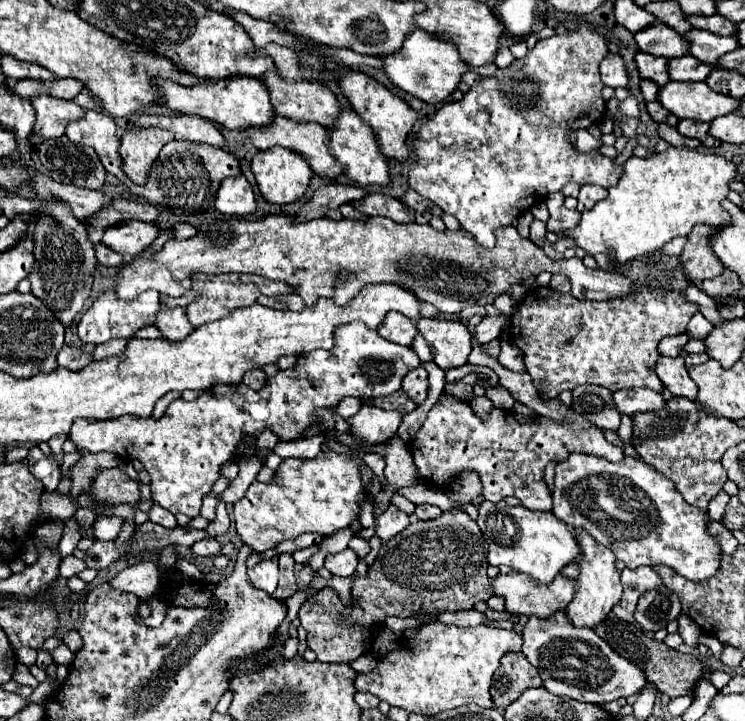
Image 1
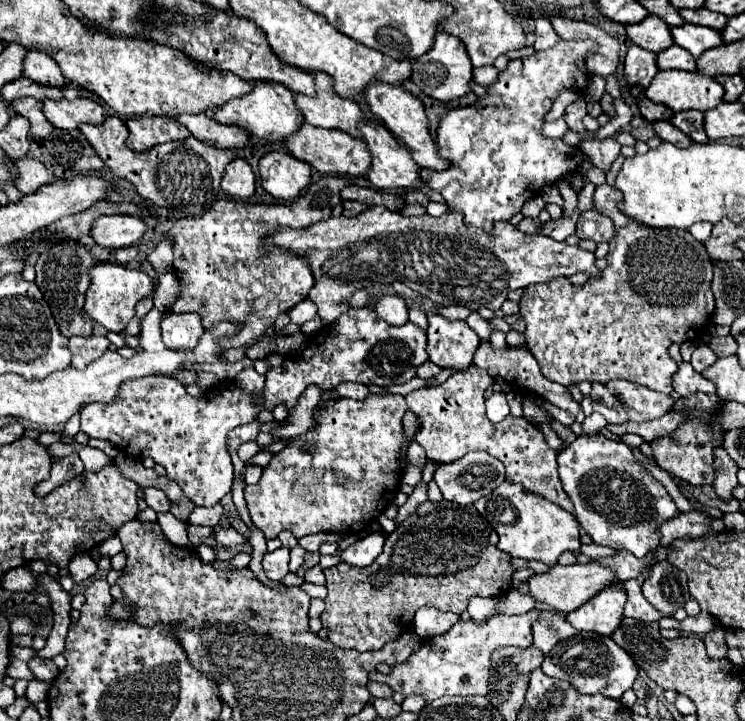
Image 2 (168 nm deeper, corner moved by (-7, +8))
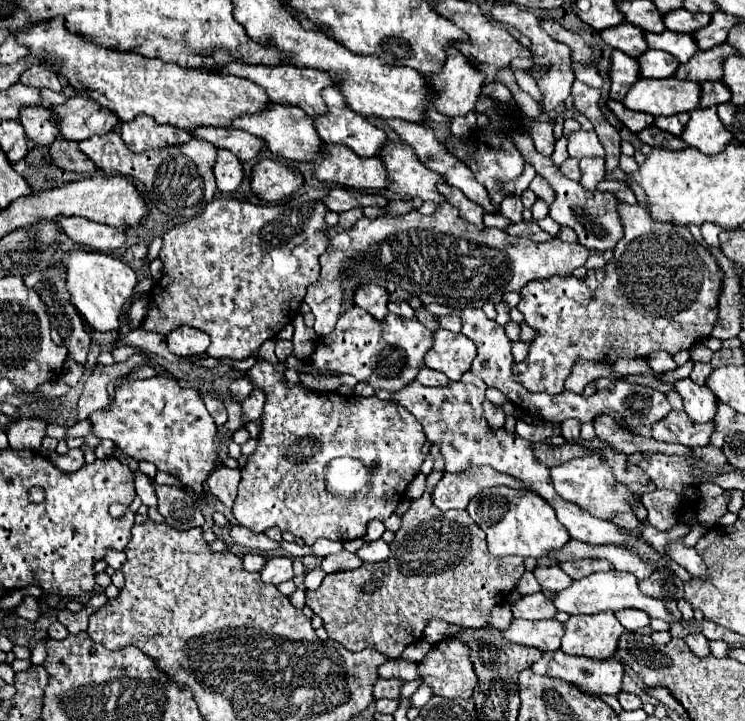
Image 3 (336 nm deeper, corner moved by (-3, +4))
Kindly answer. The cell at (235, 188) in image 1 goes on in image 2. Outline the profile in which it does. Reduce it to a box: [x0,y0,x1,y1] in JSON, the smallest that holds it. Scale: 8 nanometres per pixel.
[222,158,256,200]

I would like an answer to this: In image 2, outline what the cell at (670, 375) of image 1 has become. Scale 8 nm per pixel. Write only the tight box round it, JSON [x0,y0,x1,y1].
[672,362,716,396]

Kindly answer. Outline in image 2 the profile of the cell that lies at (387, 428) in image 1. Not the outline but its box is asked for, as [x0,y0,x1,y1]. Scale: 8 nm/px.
[244,394,406,540]

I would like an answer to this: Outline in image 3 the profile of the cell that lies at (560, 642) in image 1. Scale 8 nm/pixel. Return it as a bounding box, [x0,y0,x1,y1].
[532,650,624,696]

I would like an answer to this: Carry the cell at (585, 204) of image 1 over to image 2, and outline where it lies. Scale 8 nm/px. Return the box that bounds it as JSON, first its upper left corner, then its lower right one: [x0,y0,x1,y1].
[520,184,714,394]

